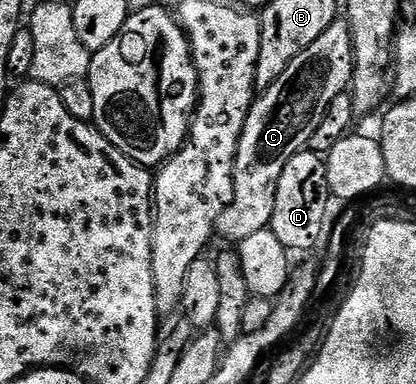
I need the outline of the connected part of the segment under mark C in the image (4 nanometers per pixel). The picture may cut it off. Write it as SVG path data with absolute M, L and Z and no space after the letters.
M338 19L331 23L331 27L327 27L327 31L323 31L323 35L319 35L319 39L315 39L315 43L311 43L311 47L299 51L299 55L291 59L287 71L283 71L283 75L279 75L279 79L275 79L275 83L271 83L271 87L264 89L254 100L237 144L237 158L233 168L233 201L217 220L218 238L240 243L247 239L247 235L255 235L255 231L270 228L279 175L283 175L283 167L291 163L293 156L308 146L311 135L318 129L319 123L323 123L323 115L327 115L327 107L335 95L346 92L352 86L353 62L353 31L349 28L348 20Z

